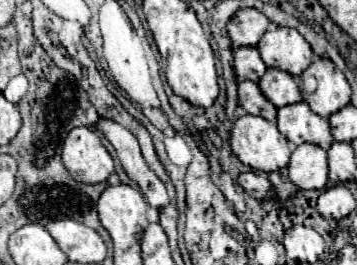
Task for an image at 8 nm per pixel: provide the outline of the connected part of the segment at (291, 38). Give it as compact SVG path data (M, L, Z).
M273 26L261 36L257 50L267 68L279 68L293 76L299 76L313 60L311 46L295 28Z

